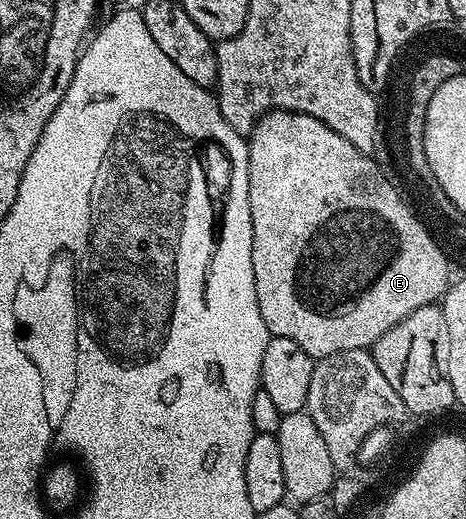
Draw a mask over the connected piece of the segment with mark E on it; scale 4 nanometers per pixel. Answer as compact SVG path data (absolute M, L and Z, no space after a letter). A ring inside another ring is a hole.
M272 109L259 118L255 128L249 134L247 142L249 151L249 207L253 223L253 279L257 291L257 307L261 311L261 319L265 319L265 327L272 337L293 339L305 355L313 359L337 355L337 351L353 351L354 349L370 350L372 345L389 331L401 319L413 315L417 307L436 304L449 288L447 281L447 263L437 259L440 246L437 238L420 220L416 210L409 204L406 196L395 190L395 185L379 170L374 156L362 153L349 139L337 135L333 127L321 123L321 119L313 119L313 115L290 113L284 109Z

